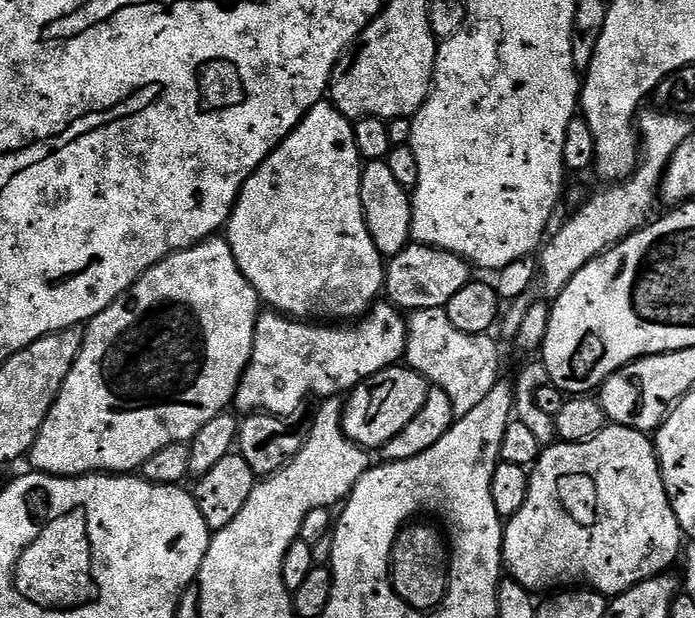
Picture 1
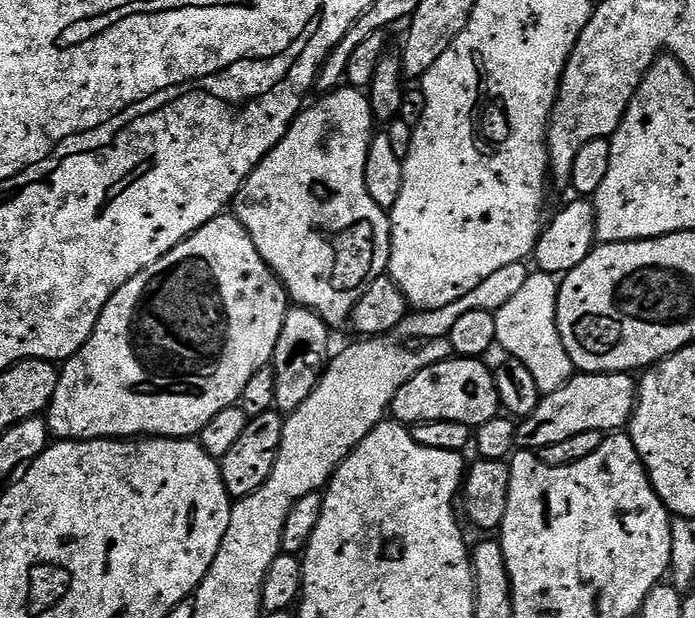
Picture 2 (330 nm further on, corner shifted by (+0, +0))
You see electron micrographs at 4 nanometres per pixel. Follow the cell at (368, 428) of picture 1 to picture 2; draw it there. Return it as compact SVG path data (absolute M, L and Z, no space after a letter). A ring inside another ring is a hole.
M451 358L414 374L392 400L391 415L405 426L426 422L462 422L473 430L501 415L494 372L480 358Z

